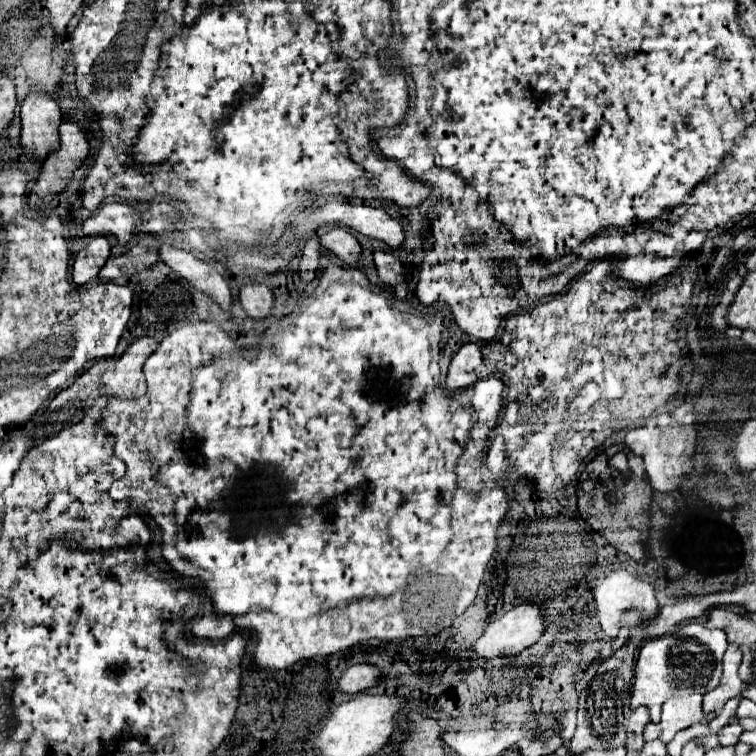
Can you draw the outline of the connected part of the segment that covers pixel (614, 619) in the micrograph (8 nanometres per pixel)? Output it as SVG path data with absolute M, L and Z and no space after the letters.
M618 569L612 571L610 575L606 575L602 579L602 583L594 589L594 603L596 603L596 611L598 611L598 619L602 625L602 631L608 637L616 637L620 631L620 613L628 611L628 609L636 609L640 613L644 613L642 617L646 619L654 619L658 615L658 601L654 597L654 589L650 583L634 577L632 573L628 573L626 569Z

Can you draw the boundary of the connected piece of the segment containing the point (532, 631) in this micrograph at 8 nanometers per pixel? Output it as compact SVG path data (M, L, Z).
M518 605L502 619L494 621L476 641L474 651L480 657L496 659L502 655L518 655L532 647L546 631L542 611L536 605Z

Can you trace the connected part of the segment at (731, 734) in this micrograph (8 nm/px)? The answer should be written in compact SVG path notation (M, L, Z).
M740 723L726 725L726 727L718 733L718 743L720 743L722 747L726 747L726 745L736 745L738 739L740 739L740 735L742 735L742 727L740 727Z

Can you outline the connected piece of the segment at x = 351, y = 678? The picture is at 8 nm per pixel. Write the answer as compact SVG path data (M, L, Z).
M352 665L350 669L346 669L346 673L342 675L342 679L338 681L338 687L344 691L344 693L360 693L364 689L370 689L370 687L376 687L378 681L380 681L382 673L378 667L374 665Z

